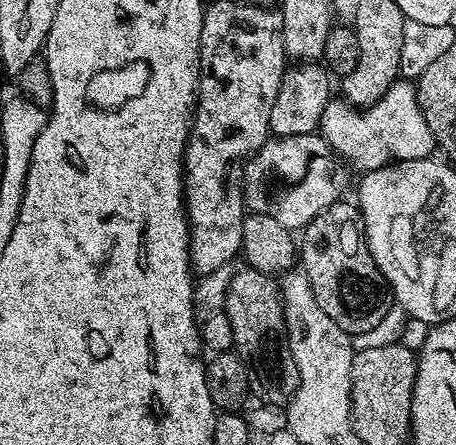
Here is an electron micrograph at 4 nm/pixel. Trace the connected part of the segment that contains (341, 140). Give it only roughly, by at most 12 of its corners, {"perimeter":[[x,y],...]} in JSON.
{"perimeter":[[416,84],[362,109],[332,98],[317,131],[375,171],[436,150]]}

